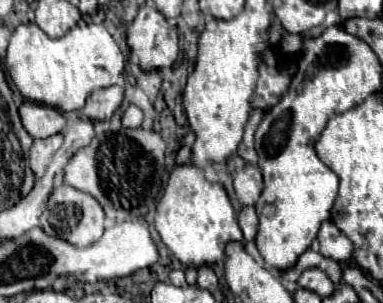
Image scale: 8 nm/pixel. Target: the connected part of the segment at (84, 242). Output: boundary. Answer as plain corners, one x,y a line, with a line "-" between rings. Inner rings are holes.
62,185
52,193
52,197
48,201
48,209
42,217
42,227
50,235
62,237
62,239
66,239
78,247
88,247
88,243
98,241
104,233
104,211
96,203
94,197
74,189
70,185

